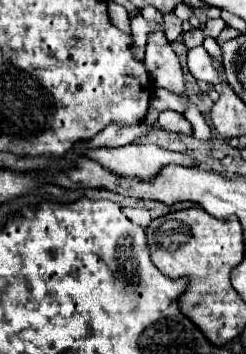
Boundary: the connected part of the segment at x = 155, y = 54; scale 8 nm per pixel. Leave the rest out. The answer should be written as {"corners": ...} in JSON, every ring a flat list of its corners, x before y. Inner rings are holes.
{"corners":[[161,25,153,33,149,33,149,41,145,47,145,67,153,77,157,87,169,89,173,93,183,93,183,69,177,55,171,49,171,43,165,39]]}

